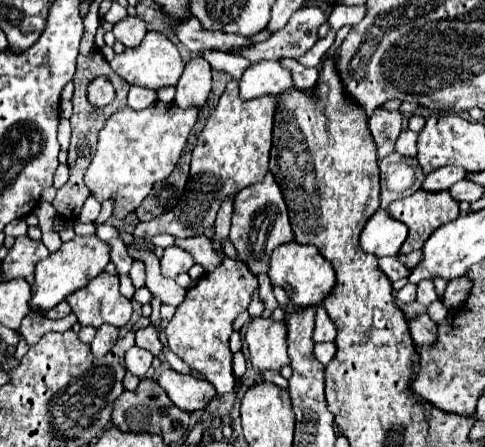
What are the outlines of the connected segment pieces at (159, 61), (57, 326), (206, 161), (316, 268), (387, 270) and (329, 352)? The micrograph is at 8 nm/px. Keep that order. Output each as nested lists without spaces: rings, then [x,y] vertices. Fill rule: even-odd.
[[[147,31],[141,45],[125,49],[123,53],[115,55],[115,59],[111,61],[111,67],[119,77],[129,81],[131,85],[141,85],[141,87],[149,87],[149,89],[161,89],[161,87],[167,87],[167,85],[177,85],[185,63],[181,59],[175,43],[171,43],[167,39],[167,35],[163,35],[159,31]]]
[[[29,313],[25,317],[25,321],[22,321],[19,331],[29,345],[35,345],[47,331],[67,331],[75,325],[75,321],[77,321],[75,313],[69,313],[67,317],[55,319],[55,321],[43,317],[39,313]]]
[[[231,81],[221,95],[215,111],[207,119],[205,129],[199,135],[199,141],[193,149],[191,159],[191,171],[185,185],[185,191],[181,195],[181,201],[165,215],[157,215],[147,223],[139,223],[135,227],[135,237],[153,237],[159,233],[169,233],[173,237],[197,237],[203,235],[205,229],[211,229],[217,217],[217,211],[221,203],[229,197],[239,193],[243,187],[259,183],[267,175],[267,163],[269,163],[269,151],[271,151],[271,131],[273,131],[273,109],[277,105],[277,97],[259,97],[253,101],[241,101],[239,97],[239,85],[237,81]]]
[[[289,241],[279,245],[271,253],[269,279],[273,285],[283,287],[295,305],[309,307],[309,305],[319,305],[325,299],[325,295],[333,289],[335,271],[333,265],[319,253],[315,245],[299,245],[297,241]]]
[[[389,255],[389,257],[381,257],[379,259],[379,269],[391,279],[397,281],[401,277],[409,277],[409,269],[405,267],[405,263],[399,259],[399,255]]]
[[[317,343],[315,345],[315,357],[317,361],[321,361],[323,365],[327,365],[331,361],[331,357],[335,357],[335,343]]]

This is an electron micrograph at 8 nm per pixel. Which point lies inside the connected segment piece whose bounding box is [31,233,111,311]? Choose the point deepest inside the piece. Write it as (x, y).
(79, 260)

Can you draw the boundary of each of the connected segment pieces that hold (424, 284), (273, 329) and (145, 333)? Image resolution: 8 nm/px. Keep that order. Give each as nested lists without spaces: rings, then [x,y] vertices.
[[[421,281],[417,287],[419,287],[419,289],[417,289],[417,303],[429,307],[429,305],[437,299],[435,289],[433,289],[433,283],[431,283],[431,281]]]
[[[255,317],[249,323],[245,341],[257,381],[263,381],[265,371],[281,371],[283,365],[289,365],[285,323],[275,323],[267,317]]]
[[[153,325],[143,327],[143,329],[137,329],[135,341],[137,341],[139,347],[149,349],[153,355],[159,355],[161,353],[161,341],[159,341],[159,335],[157,335],[157,331],[155,331]]]

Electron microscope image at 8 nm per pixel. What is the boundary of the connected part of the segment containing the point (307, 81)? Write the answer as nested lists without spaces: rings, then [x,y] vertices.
[[[281,57],[279,63],[281,63],[285,69],[291,71],[291,77],[293,77],[293,83],[295,83],[297,89],[301,89],[301,91],[311,91],[311,89],[315,87],[315,83],[317,83],[317,69],[305,67],[305,65],[301,65],[299,61],[295,61],[295,59],[285,59],[285,57]]]

